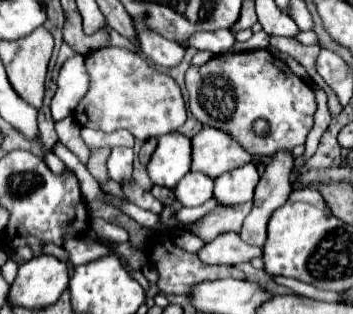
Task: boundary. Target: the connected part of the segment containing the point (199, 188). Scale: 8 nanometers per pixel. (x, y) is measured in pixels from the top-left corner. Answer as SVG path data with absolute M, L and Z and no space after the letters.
M191 171L175 187L175 197L183 207L199 207L213 197L213 179Z

